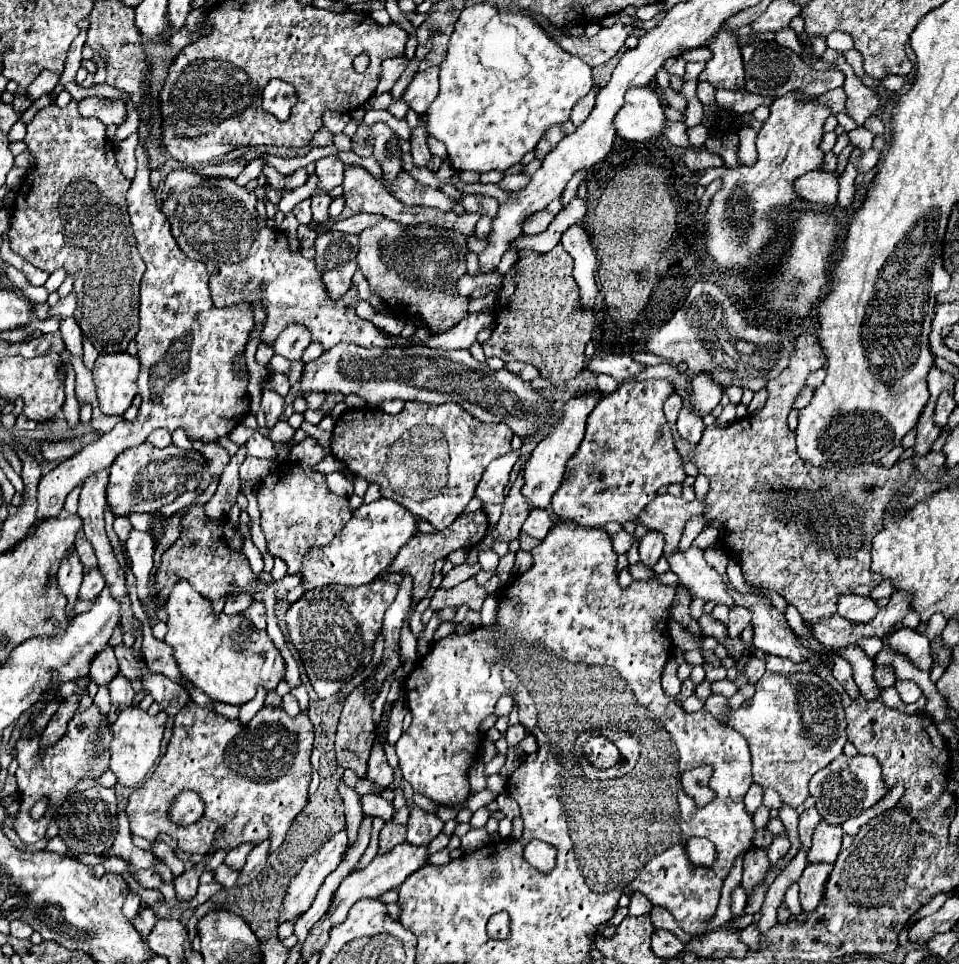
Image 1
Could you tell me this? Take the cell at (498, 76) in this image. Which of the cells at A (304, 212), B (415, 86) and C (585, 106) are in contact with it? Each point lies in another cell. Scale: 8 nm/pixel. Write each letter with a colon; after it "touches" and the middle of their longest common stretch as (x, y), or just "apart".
A: apart
B: touches (437, 92)
C: touches (577, 101)

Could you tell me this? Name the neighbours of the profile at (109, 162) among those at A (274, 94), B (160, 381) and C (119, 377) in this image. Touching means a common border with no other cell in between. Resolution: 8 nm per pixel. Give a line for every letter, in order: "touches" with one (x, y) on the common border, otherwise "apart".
A: apart
B: touches (139, 255)
C: touches (112, 353)

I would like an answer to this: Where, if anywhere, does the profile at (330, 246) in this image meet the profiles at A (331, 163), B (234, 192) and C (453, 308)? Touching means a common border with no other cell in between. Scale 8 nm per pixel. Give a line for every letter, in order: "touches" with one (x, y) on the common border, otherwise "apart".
A: apart
B: touches (325, 286)
C: touches (358, 251)

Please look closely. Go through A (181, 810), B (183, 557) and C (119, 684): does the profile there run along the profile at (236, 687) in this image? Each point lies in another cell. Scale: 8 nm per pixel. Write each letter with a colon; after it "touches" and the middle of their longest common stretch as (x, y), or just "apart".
A: apart
B: touches (197, 591)
C: apart

